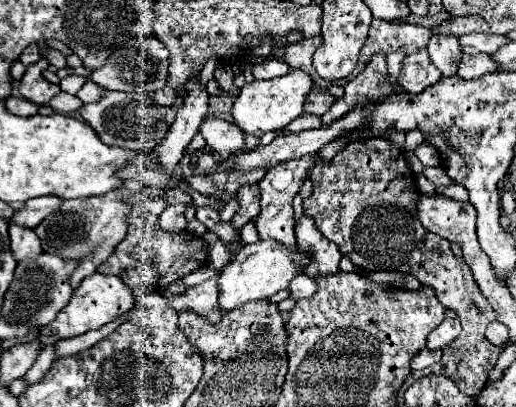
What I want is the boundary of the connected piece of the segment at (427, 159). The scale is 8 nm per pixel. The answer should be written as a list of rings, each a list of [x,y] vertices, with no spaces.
[[[422,142],[422,144],[414,150],[414,154],[420,158],[420,162],[422,162],[424,166],[438,166],[438,164],[440,164],[438,150],[432,148],[430,144],[424,144],[424,142]]]

